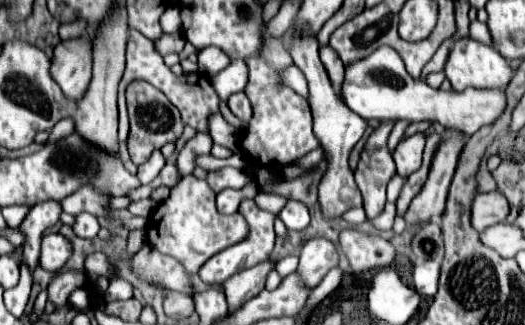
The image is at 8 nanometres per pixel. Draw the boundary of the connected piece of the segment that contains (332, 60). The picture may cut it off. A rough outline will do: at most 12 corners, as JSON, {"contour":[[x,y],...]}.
{"contour":[[322,46],[320,60],[334,90],[342,88],[344,64],[330,46]]}

